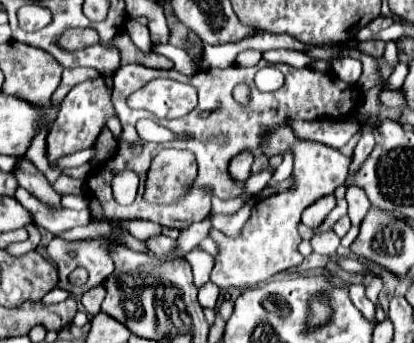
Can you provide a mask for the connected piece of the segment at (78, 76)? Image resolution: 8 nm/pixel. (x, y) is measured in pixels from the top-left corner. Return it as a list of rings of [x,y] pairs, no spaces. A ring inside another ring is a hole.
[[[66,68],[64,74],[62,74],[62,82],[58,86],[58,90],[54,92],[52,96],[52,102],[54,104],[60,104],[62,102],[62,96],[76,84],[84,82],[84,80],[90,80],[90,78],[96,78],[98,72],[92,70],[92,68]]]

